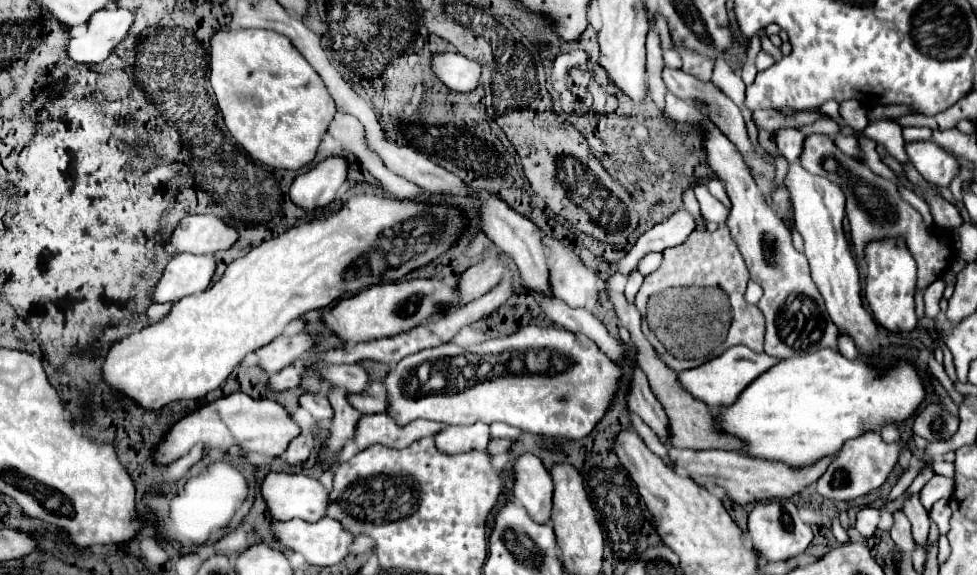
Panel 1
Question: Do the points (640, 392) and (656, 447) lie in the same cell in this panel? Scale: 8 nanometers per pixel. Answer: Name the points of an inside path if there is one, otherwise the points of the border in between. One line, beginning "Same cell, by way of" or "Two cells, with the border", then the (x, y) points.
Two cells, with the border (628, 409), (641, 417), (655, 431), (659, 441), (668, 448)

